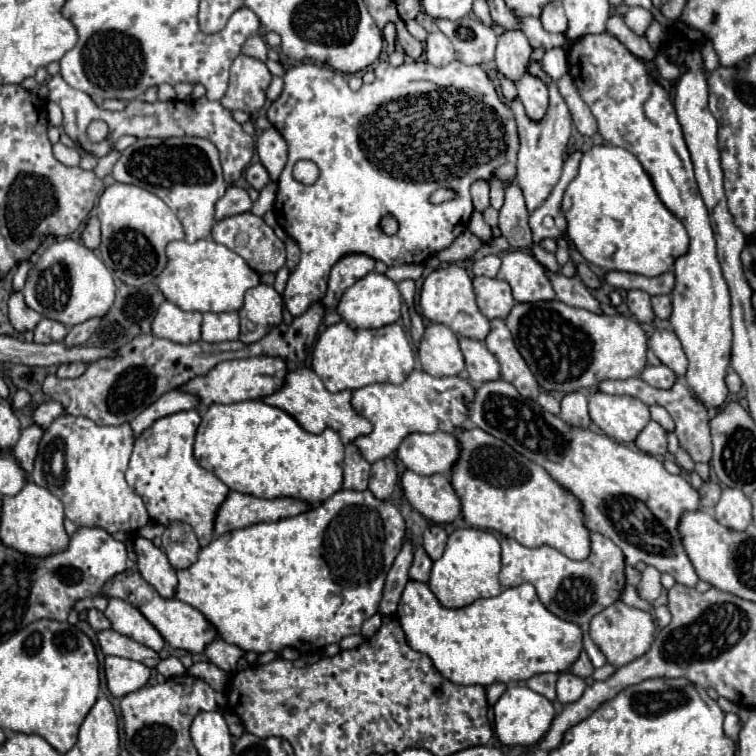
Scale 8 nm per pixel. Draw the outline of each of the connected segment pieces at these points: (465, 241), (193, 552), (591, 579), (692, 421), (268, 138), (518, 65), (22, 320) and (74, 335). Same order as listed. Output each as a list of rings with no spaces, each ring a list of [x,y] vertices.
[[[466,229],[450,247],[446,247],[444,251],[438,253],[438,259],[444,261],[444,263],[464,261],[464,259],[468,259],[470,255],[474,255],[480,247],[482,247],[482,241],[480,241],[474,233],[470,233],[470,231]]]
[[[170,523],[162,533],[162,547],[174,569],[186,569],[198,559],[198,539],[188,523]]]
[[[591,533],[591,553],[584,561],[572,561],[562,555],[558,549],[542,545],[536,549],[524,547],[514,539],[502,539],[502,571],[500,571],[500,585],[502,587],[516,587],[520,583],[532,583],[544,607],[552,611],[556,617],[578,623],[584,631],[588,631],[590,619],[612,605],[624,585],[624,555],[620,547],[616,547],[610,539],[600,533]]]
[[[632,377],[632,379],[626,379],[626,381],[604,379],[604,381],[598,383],[598,391],[608,393],[608,395],[630,395],[630,397],[640,399],[646,405],[662,405],[674,417],[676,435],[680,439],[680,447],[686,449],[694,461],[710,461],[710,457],[712,457],[712,439],[710,439],[708,409],[694,399],[694,395],[690,393],[690,389],[682,381],[678,381],[670,391],[662,391],[662,389],[650,387],[640,377]]]
[[[270,127],[258,137],[256,151],[258,151],[258,157],[260,157],[262,165],[266,167],[270,179],[276,183],[278,175],[282,173],[286,159],[288,159],[288,147],[286,147],[284,137],[274,127]]]
[[[506,31],[502,37],[498,37],[496,67],[498,73],[502,73],[512,83],[518,83],[518,79],[522,79],[522,75],[526,73],[530,55],[532,55],[532,47],[524,37],[524,33]]]
[[[12,293],[10,301],[8,301],[8,307],[10,307],[10,323],[16,331],[24,333],[24,331],[34,331],[34,327],[38,325],[38,321],[42,319],[42,315],[38,315],[36,311],[32,311],[30,307],[26,307],[24,303],[24,297],[22,293]]]
[[[90,319],[90,321],[84,321],[84,323],[72,327],[62,343],[64,343],[66,347],[78,347],[78,345],[84,345],[84,343],[90,339],[90,335],[94,333],[94,329],[98,327],[98,323],[100,323],[100,319]]]

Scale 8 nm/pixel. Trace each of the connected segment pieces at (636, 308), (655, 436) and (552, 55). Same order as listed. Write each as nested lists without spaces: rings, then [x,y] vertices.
[[[628,291],[628,309],[630,313],[640,321],[640,323],[650,323],[654,319],[654,311],[652,311],[652,305],[650,305],[650,295],[644,293],[644,291]]]
[[[650,421],[636,437],[636,447],[650,455],[664,455],[668,451],[668,439],[662,425],[658,425],[656,421]]]
[[[560,47],[546,51],[546,55],[542,57],[542,67],[544,67],[544,71],[546,71],[554,81],[558,81],[562,75],[568,73],[566,51],[560,49]]]

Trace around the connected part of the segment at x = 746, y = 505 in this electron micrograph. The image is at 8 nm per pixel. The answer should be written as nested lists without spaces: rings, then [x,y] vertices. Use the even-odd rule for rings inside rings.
[[[726,487],[718,505],[714,507],[714,517],[728,529],[744,531],[752,523],[752,503],[742,491]]]

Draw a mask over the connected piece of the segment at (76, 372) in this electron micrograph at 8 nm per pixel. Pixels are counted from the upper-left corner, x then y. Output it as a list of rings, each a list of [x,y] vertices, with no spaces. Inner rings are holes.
[[[64,363],[58,367],[58,377],[80,377],[84,371],[86,371],[86,363]]]

